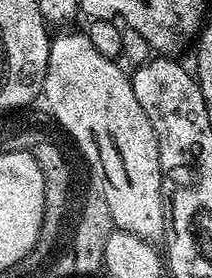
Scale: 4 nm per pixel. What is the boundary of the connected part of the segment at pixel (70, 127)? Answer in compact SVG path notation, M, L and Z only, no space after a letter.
M60 30L57 36L55 33L51 37L42 100L48 103L53 118L76 139L77 146L84 151L93 174L100 179L100 188L104 191L102 204L109 208L115 227L122 232L138 234L143 240L159 241L159 236L161 239L166 232L166 197L154 126L150 126L146 110L142 110L134 95L129 73L123 72L115 59L103 56L83 31L68 31L72 30Z

